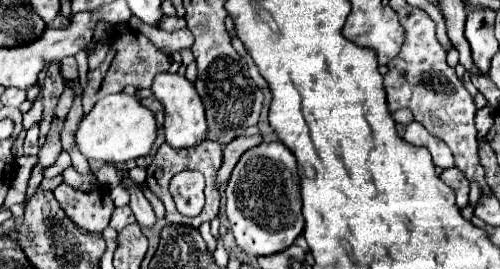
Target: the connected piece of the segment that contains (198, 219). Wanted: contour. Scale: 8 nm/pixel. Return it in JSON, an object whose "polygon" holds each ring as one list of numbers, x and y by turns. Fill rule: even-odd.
{"polygon":[[205,140,203,144,199,146,193,146,193,148,183,148,183,150,175,150,171,148,167,142,157,150,151,166,147,168,147,184,151,188,151,192,155,192,159,196,159,200,163,202,165,206,165,220,167,222,173,222,173,224,189,224,193,228,199,228,203,222,207,220,213,220,219,212,219,190,217,190,217,170,221,168,221,162,223,162,223,152,221,152,221,144,215,144,213,140],[183,170,199,170,205,180,207,180,207,186,204,189,205,205,201,214,195,216,195,218,189,218,189,216,183,216,177,212,175,208,175,202,173,202,173,196,169,192,169,180,177,174,177,172,183,172]]}

